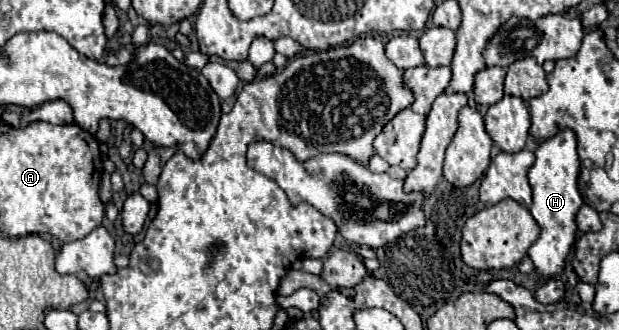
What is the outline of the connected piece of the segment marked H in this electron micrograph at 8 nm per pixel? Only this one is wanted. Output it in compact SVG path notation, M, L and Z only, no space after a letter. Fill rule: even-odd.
M570 129L542 141L536 147L536 163L532 165L528 179L534 191L534 201L530 205L532 217L540 225L540 237L528 249L528 257L534 263L534 269L540 277L552 277L562 271L566 257L576 241L576 213L582 207L582 195L578 191L578 171L580 161L576 155L576 137Z

